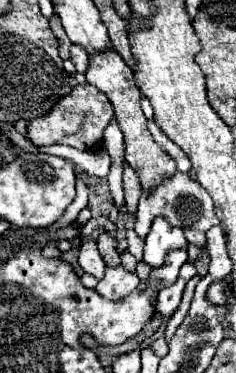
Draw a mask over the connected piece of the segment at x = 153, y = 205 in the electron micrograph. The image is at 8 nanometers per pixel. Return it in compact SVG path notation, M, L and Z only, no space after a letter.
M176 171L176 175L166 177L160 185L156 185L150 191L142 191L140 195L140 203L138 203L138 221L134 225L134 231L146 239L150 223L154 217L166 217L172 225L182 225L182 227L192 227L192 229L200 229L200 231L208 231L212 225L218 225L218 217L214 211L214 203L212 197L208 195L208 191L204 191L200 187L198 181L192 181L186 173Z

